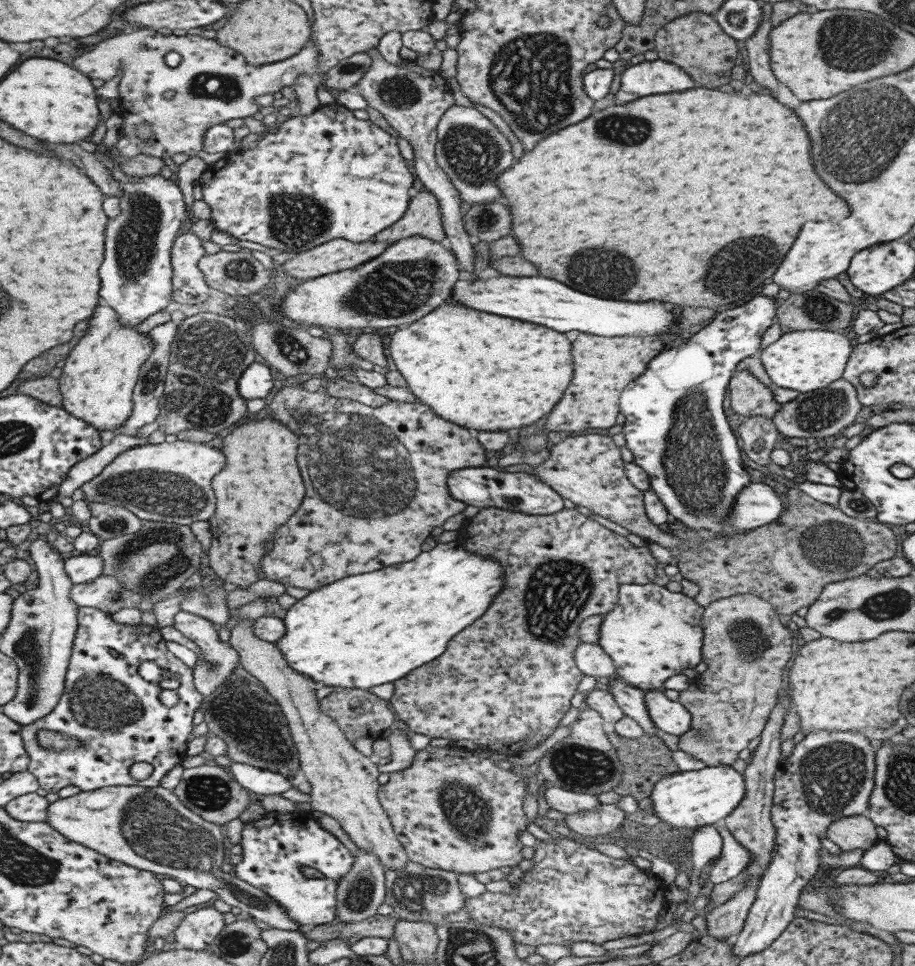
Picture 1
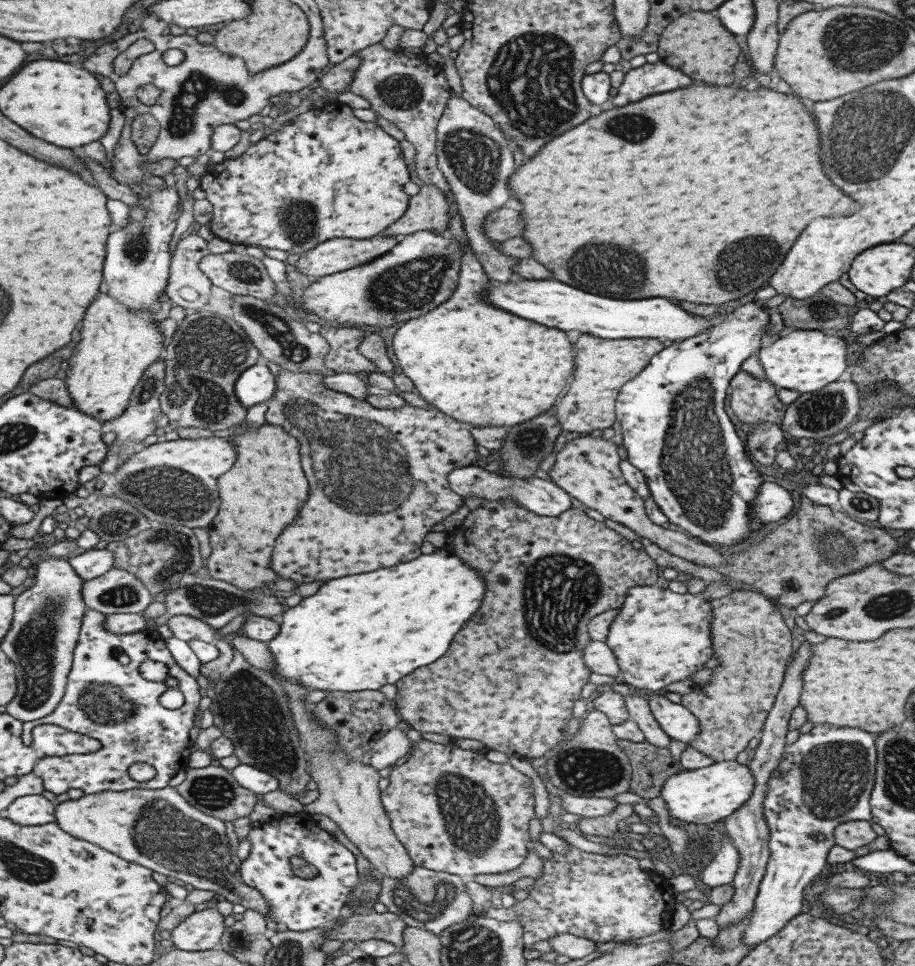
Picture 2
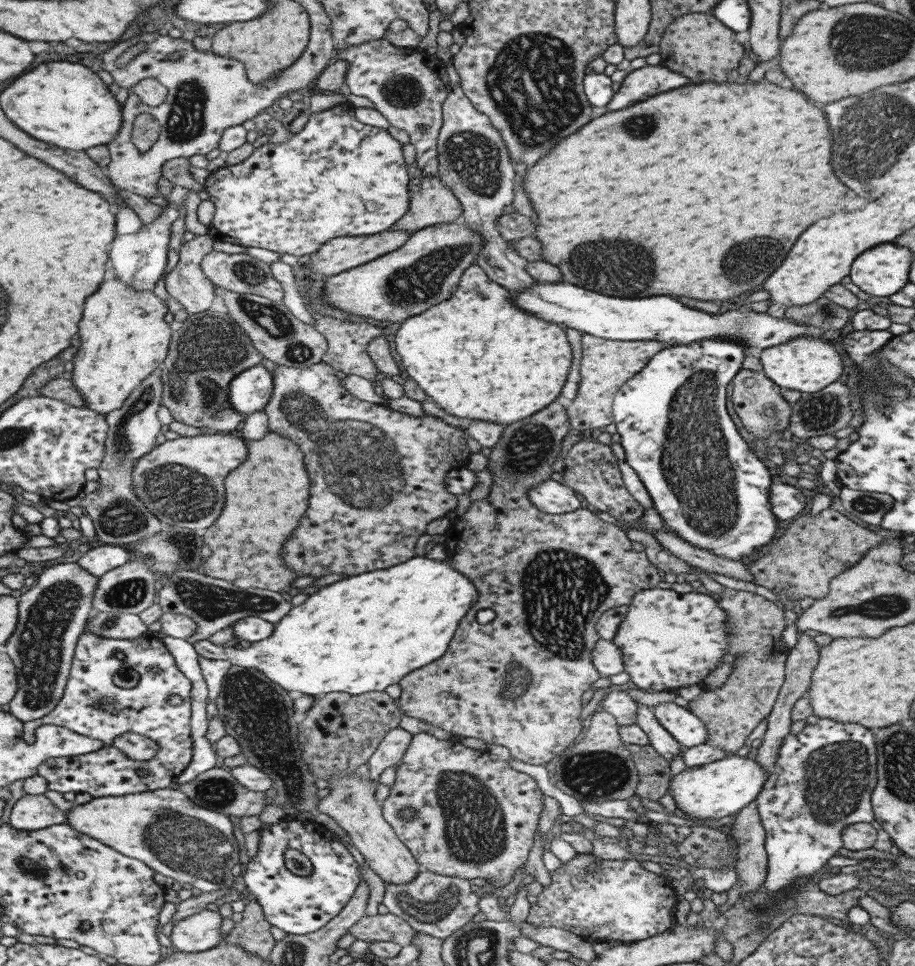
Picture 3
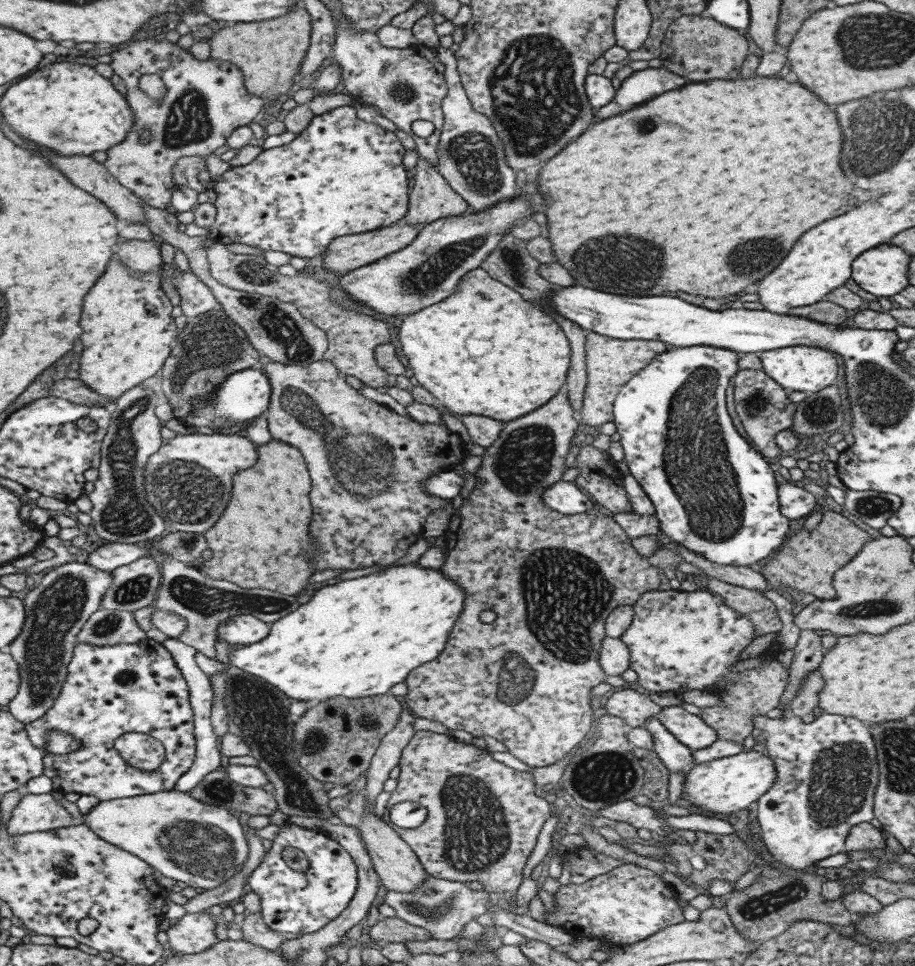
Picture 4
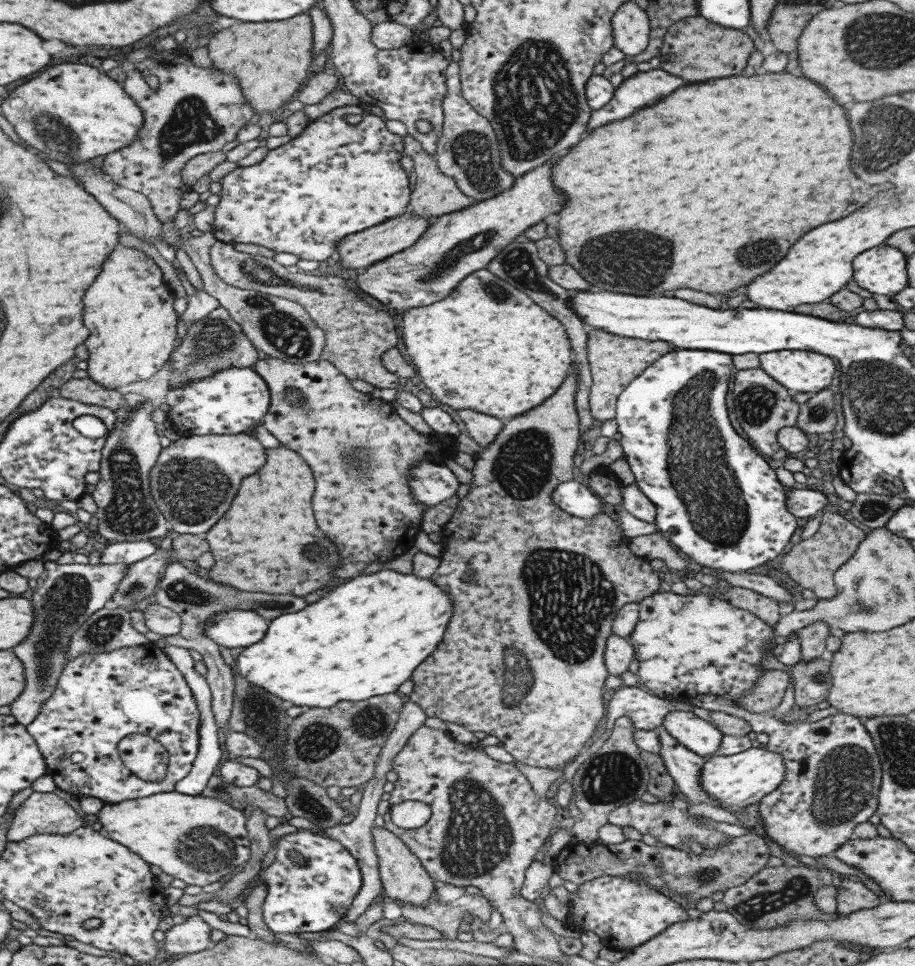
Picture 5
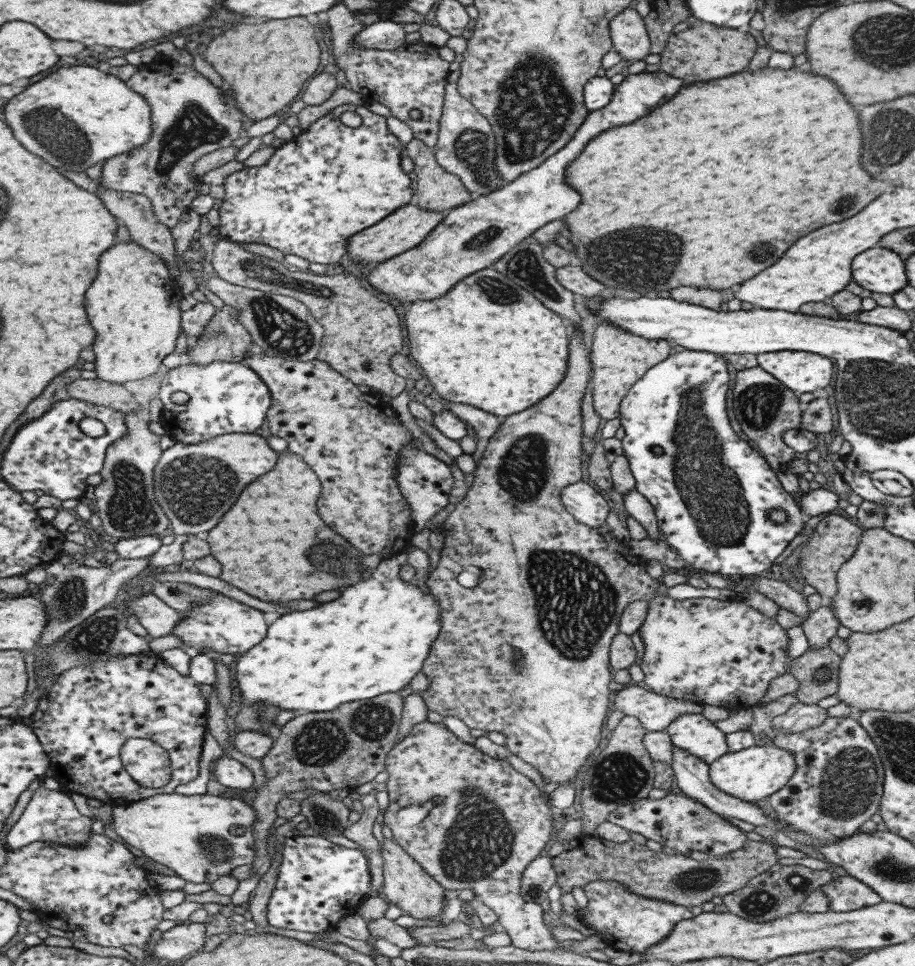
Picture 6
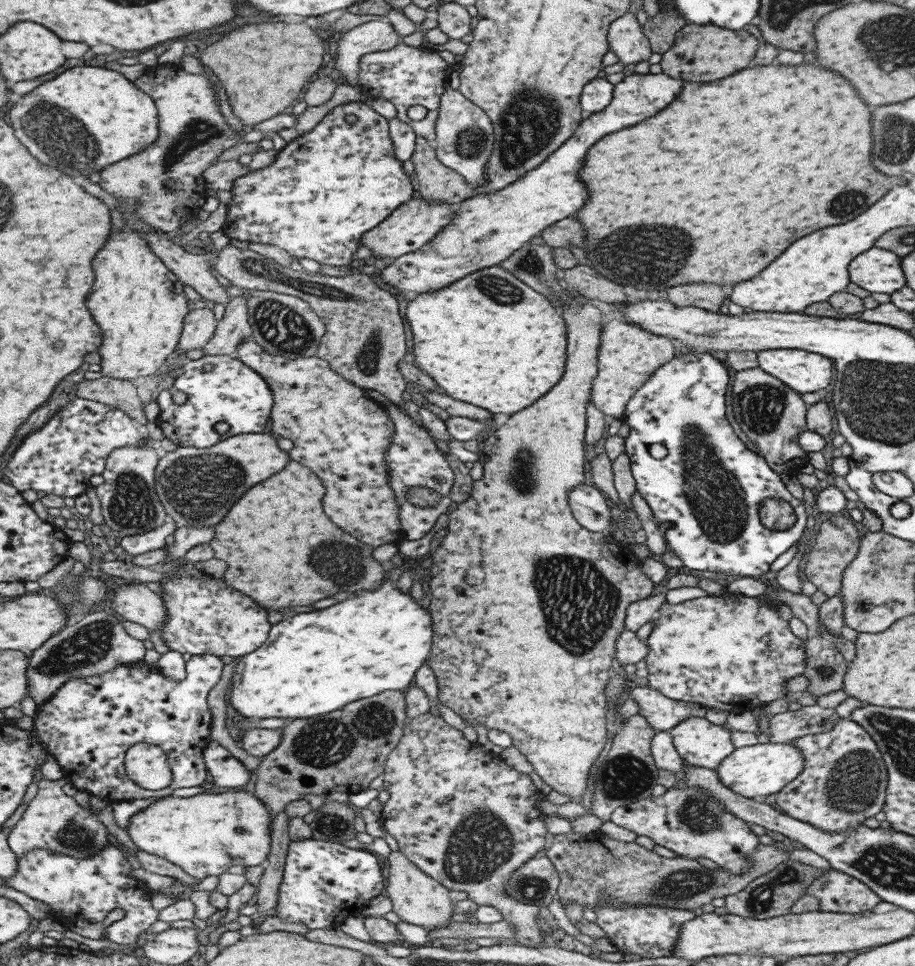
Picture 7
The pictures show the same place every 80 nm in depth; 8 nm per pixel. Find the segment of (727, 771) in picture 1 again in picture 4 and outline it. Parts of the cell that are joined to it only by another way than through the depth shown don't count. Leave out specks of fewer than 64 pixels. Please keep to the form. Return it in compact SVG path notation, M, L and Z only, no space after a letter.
M749 748L733 756L716 758L711 762L694 764L684 774L679 802L694 808L697 813L726 814L751 807L774 783L776 772L765 752Z

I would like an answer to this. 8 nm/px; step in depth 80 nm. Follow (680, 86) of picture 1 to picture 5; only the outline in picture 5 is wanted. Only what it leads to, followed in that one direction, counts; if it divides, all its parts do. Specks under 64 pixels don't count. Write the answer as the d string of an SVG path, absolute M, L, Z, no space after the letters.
M658 68L644 72L637 71L624 78L614 88L611 100L604 107L590 112L587 132L591 128L625 118L641 110L643 106L651 106L683 84L685 82L679 76L671 76Z

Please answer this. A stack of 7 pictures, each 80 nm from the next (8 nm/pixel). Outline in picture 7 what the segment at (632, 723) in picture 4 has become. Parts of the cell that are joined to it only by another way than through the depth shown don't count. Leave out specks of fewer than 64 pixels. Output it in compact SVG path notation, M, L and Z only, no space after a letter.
M648 687L633 688L628 696L637 705L638 714L657 731L668 731L685 718L703 717L707 709L699 704L667 698Z

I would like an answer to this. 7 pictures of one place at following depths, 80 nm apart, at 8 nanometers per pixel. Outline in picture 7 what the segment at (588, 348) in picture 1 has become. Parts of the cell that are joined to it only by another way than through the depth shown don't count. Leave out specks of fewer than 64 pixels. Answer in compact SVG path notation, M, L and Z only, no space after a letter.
M613 319L600 326L601 338L597 347L597 372L592 380L589 400L594 408L613 419L621 417L630 396L662 364L671 360L676 352L676 343L665 336L645 332L636 324Z

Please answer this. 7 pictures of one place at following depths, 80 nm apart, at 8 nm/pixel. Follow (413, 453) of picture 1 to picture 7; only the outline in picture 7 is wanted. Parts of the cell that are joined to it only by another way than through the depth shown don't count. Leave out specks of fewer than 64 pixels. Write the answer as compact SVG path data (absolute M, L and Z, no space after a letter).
M248 337L239 343L234 357L267 383L272 394L267 430L276 437L290 440L293 449L288 453L289 459L309 468L321 481L325 490L322 498L322 511L325 516L343 532L372 549L389 543L399 544L405 540L400 530L398 504L387 484L388 466L383 459L391 443L394 426L387 412L379 408L380 404L371 400L366 395L366 390L333 372L325 360L309 353L301 358L267 354Z

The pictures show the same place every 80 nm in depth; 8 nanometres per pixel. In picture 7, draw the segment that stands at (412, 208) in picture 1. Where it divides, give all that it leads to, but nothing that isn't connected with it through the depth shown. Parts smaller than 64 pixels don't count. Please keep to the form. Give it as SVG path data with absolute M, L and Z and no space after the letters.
M420 136L415 139L410 161L414 168L411 177L416 193L423 200L455 206L475 195L461 175L436 159L432 143Z

